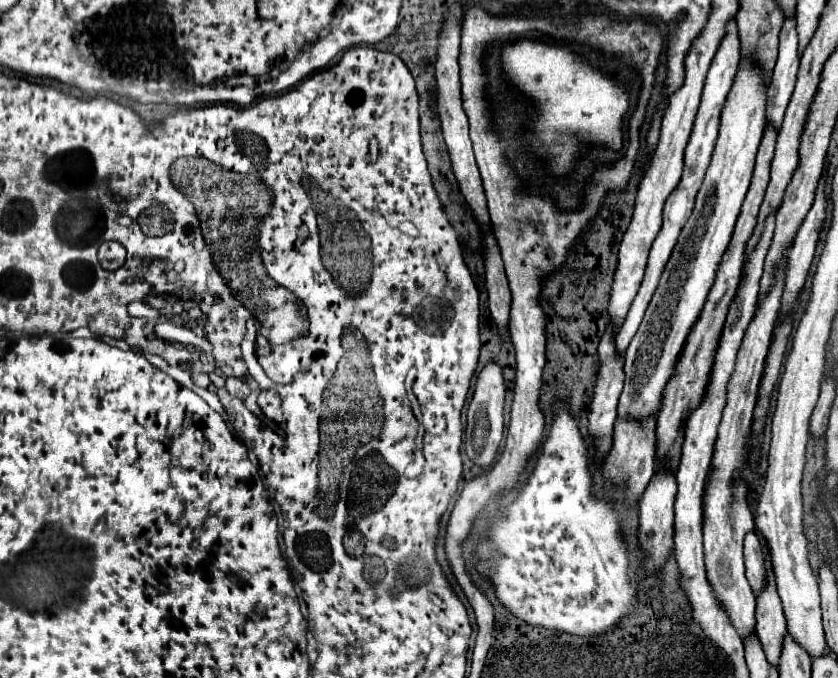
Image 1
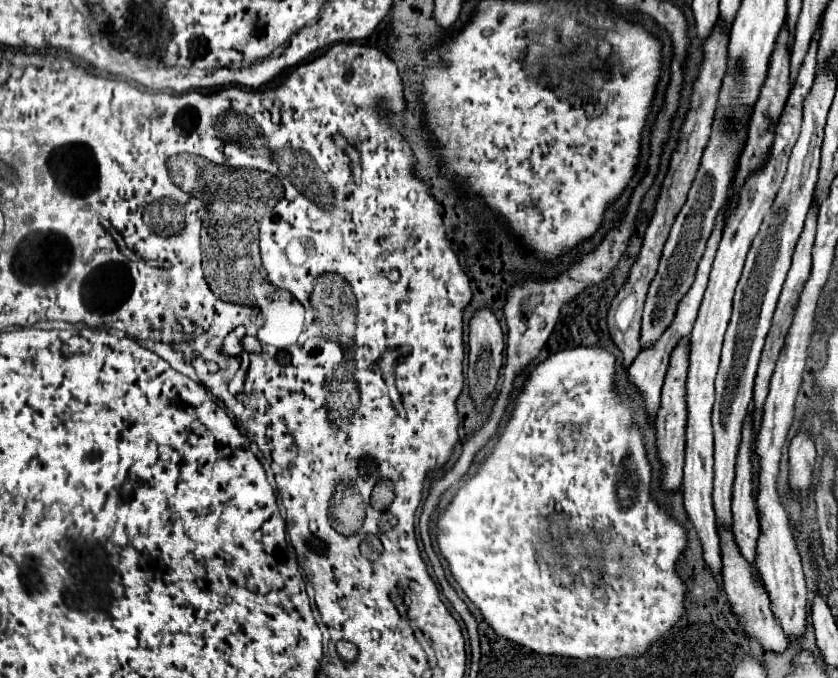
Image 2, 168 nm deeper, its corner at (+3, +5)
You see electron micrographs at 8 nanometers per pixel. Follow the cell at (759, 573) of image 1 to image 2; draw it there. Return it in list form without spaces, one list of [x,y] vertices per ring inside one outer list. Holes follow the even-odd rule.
[[[749,404],[749,416],[745,420],[741,452],[737,458],[737,480],[733,484],[733,534],[741,550],[741,556],[747,562],[755,560],[755,548],[759,538],[759,520],[755,512],[755,500],[751,494],[753,484],[751,484],[751,464],[749,464],[751,410],[753,410],[753,404]]]

